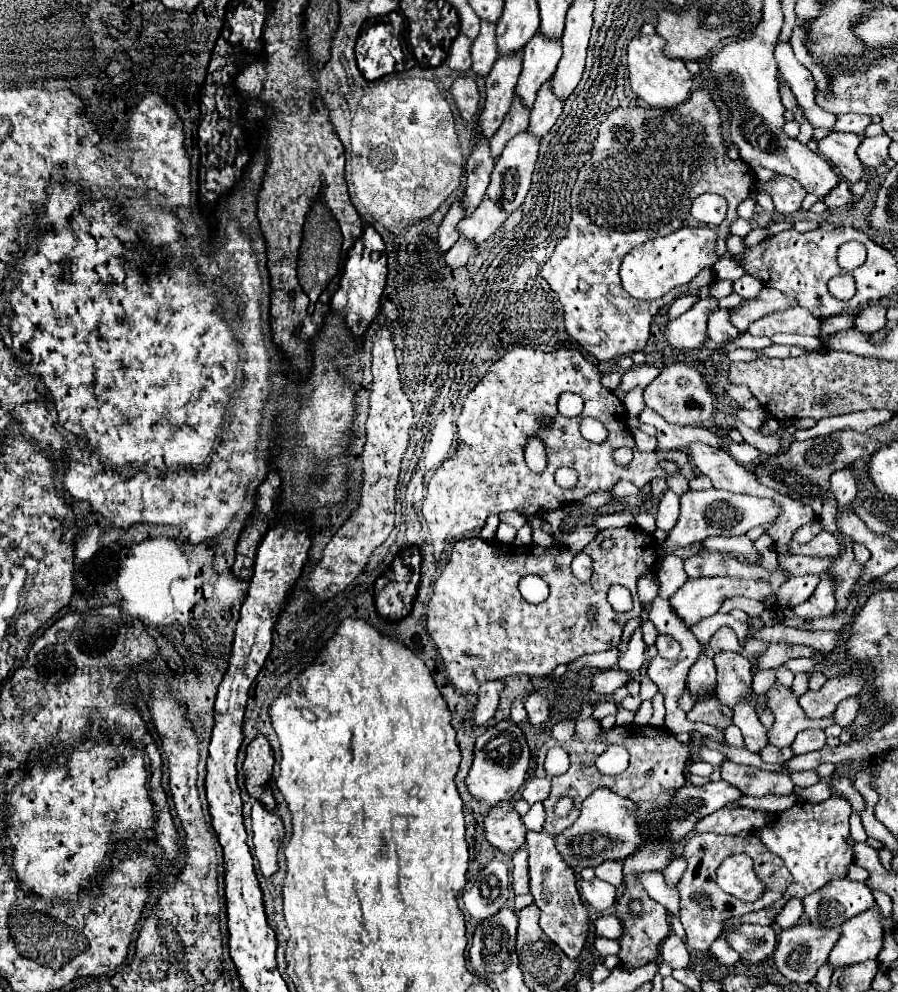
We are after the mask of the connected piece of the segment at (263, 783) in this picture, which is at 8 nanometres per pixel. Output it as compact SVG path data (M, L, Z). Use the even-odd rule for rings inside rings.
M256 736L248 750L244 760L244 774L246 774L246 790L252 798L264 802L266 808L274 808L276 800L272 796L270 778L274 768L274 750L266 736Z

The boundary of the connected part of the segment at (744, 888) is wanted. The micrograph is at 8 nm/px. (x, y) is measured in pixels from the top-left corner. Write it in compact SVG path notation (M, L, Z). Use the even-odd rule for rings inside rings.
M734 854L726 858L716 874L718 886L728 894L746 902L756 900L760 896L760 882L752 870L752 858L748 858L746 854Z

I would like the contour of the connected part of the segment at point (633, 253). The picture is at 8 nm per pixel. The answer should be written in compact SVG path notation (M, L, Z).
M686 226L686 228L672 232L670 236L648 240L632 248L624 256L622 266L620 266L622 286L634 298L656 300L664 296L668 290L690 282L702 268L714 266L718 258L714 254L714 246L716 246L716 234L706 226L698 226L698 228Z

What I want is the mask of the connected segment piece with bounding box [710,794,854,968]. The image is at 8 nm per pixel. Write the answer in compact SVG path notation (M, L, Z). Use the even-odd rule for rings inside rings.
M830 796L826 802L820 804L810 804L810 802L796 802L792 808L784 810L782 814L778 814L778 822L772 826L766 826L758 832L758 838L762 840L762 844L776 856L780 856L786 864L786 868L792 874L792 884L788 886L788 890L784 892L784 896L774 902L770 908L764 908L760 912L752 912L752 914L744 914L738 918L730 918L724 922L724 930L722 934L716 938L716 942L712 944L712 958L718 960L720 964L732 968L734 964L740 962L740 954L736 954L736 950L730 948L728 932L736 926L742 924L762 924L762 926L772 926L776 916L780 914L780 910L784 908L784 904L792 898L804 898L806 894L816 892L818 888L822 888L826 882L836 880L836 878L844 878L848 866L854 862L854 852L852 852L852 844L848 842L850 838L850 814L852 814L852 806L846 798L842 796Z

